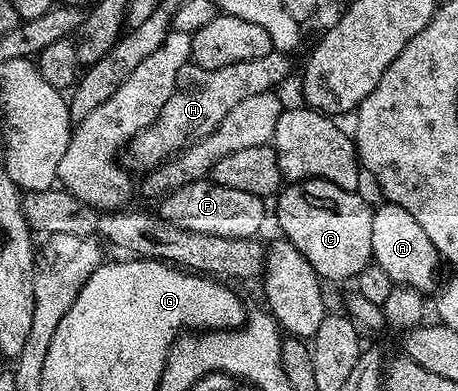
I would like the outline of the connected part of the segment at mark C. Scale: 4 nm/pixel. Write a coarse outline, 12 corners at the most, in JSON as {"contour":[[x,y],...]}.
{"contour":[[323,178],[286,185],[284,239],[323,280],[373,262],[368,206]]}

